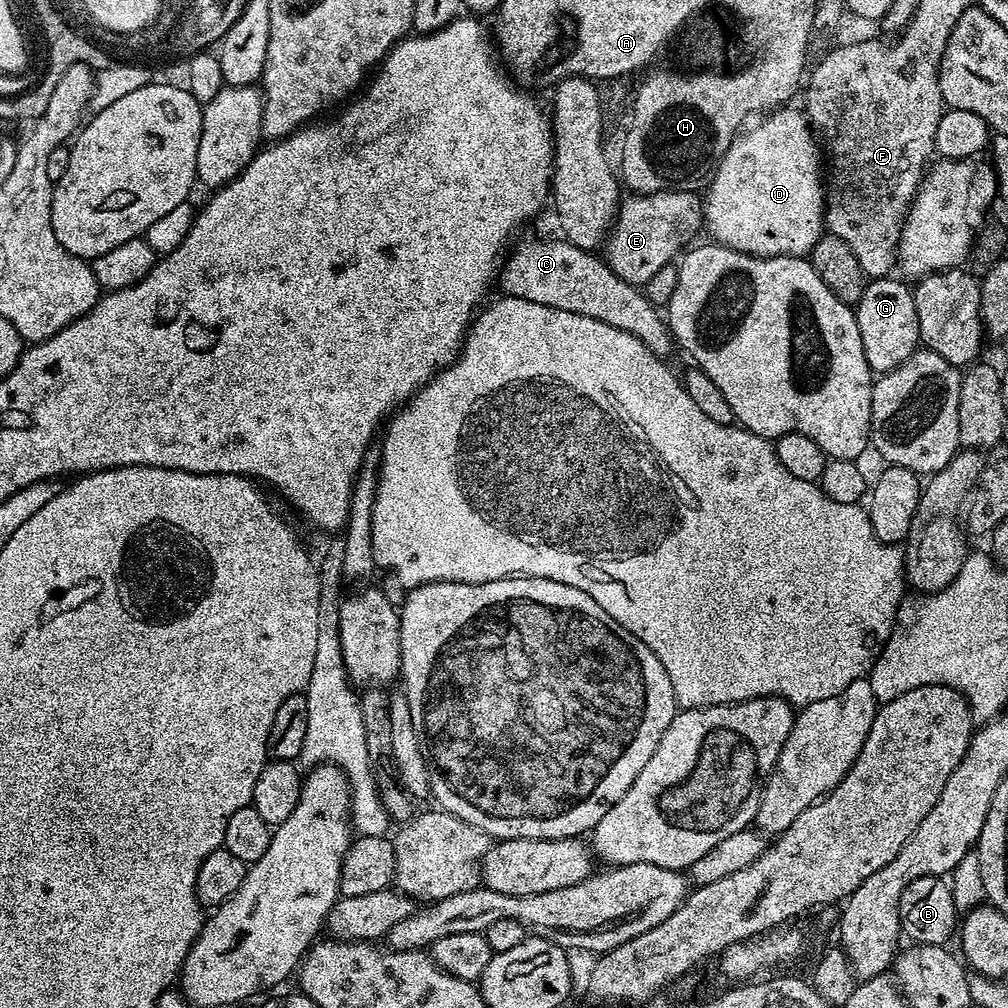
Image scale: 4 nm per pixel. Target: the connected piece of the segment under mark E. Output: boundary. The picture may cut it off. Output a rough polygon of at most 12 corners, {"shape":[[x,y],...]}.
{"shape":[[695,191],[625,195],[606,263],[642,286],[702,232]]}

